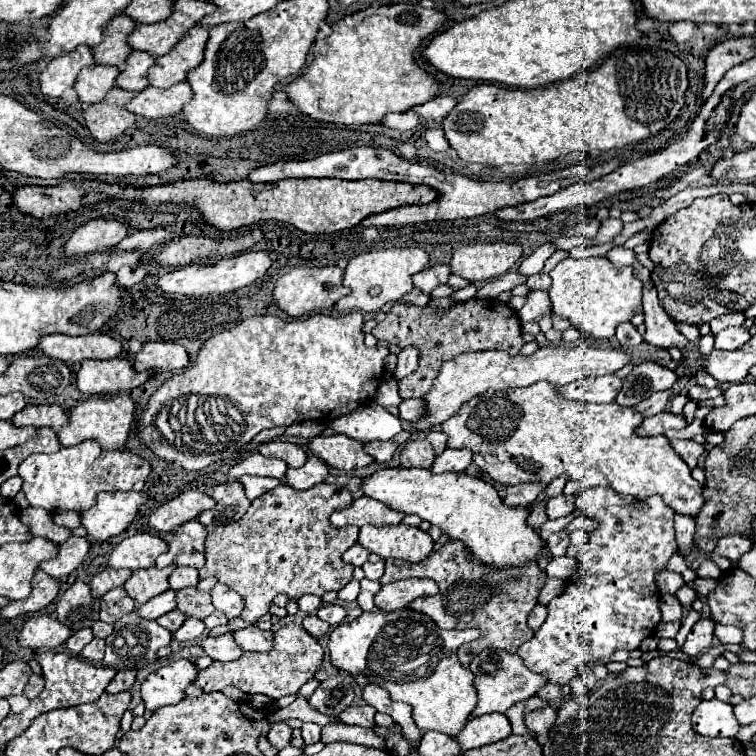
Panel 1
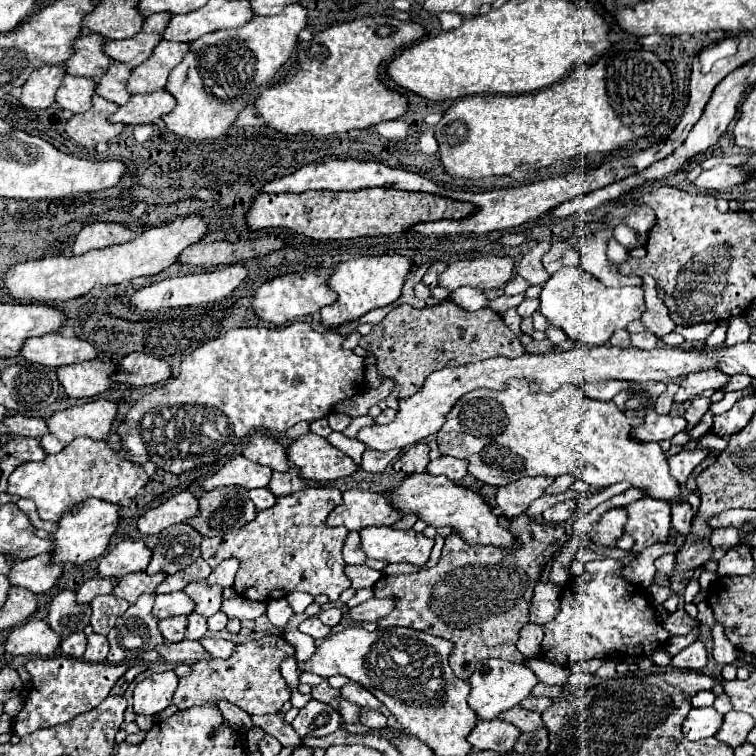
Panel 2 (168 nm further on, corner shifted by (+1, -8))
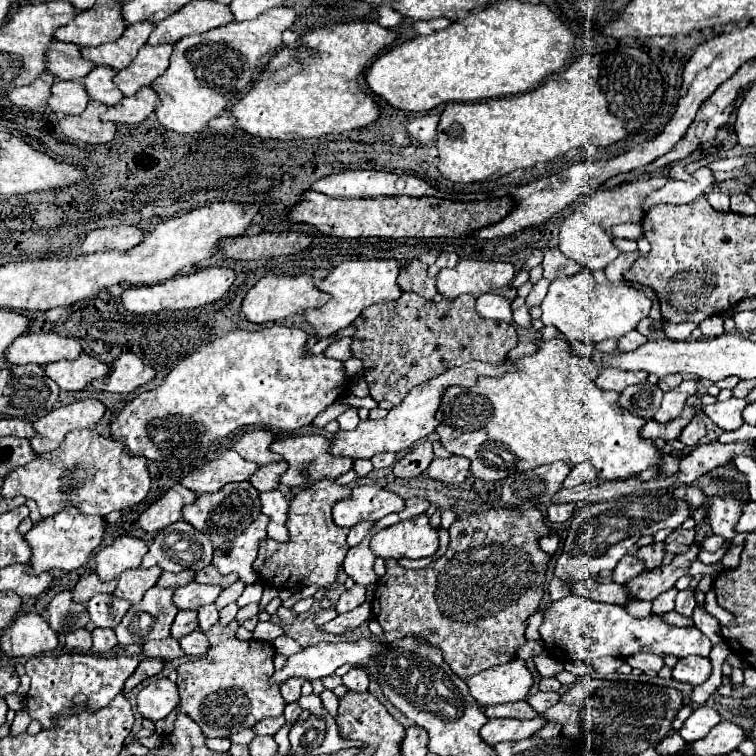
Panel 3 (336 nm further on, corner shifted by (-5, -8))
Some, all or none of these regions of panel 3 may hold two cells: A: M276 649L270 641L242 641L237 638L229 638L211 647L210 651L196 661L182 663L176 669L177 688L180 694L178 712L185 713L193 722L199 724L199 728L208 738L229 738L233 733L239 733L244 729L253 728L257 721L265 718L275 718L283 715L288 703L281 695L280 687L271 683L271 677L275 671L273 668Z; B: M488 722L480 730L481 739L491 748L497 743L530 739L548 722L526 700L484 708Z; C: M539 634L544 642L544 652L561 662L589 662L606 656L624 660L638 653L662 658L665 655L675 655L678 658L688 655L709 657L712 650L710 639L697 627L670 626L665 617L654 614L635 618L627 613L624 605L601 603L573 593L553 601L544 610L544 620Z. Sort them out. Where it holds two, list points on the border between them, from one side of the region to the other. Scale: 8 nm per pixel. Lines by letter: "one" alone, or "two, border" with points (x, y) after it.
A: one
B: two, border (540, 715), (537, 714), (532, 718), (488, 718)
C: one

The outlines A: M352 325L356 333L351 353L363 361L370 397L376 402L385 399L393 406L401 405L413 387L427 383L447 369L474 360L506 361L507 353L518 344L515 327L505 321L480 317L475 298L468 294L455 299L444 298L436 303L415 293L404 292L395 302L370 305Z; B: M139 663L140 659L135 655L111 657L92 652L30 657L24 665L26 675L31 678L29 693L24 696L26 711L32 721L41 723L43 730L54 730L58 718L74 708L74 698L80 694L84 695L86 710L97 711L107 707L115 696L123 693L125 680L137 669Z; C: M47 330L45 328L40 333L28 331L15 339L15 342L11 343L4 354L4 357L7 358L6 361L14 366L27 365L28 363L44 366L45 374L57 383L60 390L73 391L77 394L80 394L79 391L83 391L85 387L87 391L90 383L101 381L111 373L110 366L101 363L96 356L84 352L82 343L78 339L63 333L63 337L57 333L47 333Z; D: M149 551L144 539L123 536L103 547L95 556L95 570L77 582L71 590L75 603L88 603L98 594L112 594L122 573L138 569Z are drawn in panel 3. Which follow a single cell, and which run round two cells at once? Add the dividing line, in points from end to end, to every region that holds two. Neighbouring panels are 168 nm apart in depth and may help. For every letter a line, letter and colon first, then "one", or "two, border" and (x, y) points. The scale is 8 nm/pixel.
A: one
B: one
C: two, border (83, 351), (72, 360), (56, 360), (43, 365)
D: two, border (94, 571), (103, 580), (117, 580)

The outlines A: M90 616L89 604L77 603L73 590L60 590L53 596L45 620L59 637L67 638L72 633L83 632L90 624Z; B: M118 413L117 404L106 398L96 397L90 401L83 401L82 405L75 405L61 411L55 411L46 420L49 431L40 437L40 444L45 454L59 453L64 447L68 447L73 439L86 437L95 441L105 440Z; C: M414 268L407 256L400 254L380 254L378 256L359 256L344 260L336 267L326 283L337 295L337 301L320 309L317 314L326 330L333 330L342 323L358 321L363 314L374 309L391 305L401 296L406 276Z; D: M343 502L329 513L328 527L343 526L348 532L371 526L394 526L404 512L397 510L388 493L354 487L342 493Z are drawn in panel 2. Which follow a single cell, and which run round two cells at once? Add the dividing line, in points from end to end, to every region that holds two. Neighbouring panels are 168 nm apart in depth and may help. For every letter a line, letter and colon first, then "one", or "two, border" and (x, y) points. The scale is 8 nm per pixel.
A: one
B: one
C: one
D: one

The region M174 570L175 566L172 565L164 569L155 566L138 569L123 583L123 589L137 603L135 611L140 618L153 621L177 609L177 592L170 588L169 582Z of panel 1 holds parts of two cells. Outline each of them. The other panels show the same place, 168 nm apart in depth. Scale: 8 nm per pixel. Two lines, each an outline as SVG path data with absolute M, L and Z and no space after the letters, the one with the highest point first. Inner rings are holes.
M172 565L164 569L157 569L155 566L138 569L133 571L126 583L123 583L123 589L127 591L131 599L142 605L153 597L170 590L169 577L174 570L175 566Z
M172 588L169 591L161 593L157 597L153 597L150 601L146 601L142 605L137 604L137 615L142 619L147 619L149 621L157 620L162 615L169 613L174 609L177 609L177 604L175 597L177 592L174 592Z

